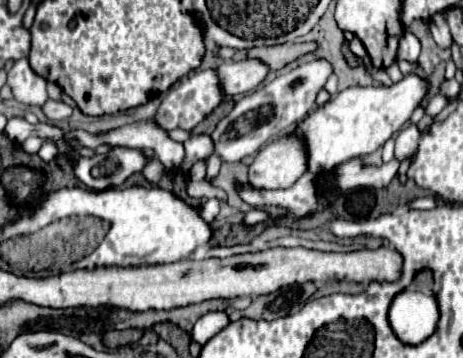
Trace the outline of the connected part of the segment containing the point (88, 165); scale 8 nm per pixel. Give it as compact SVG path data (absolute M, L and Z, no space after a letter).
M115 147L103 155L79 159L75 165L75 175L85 183L85 187L93 191L105 191L121 187L131 175L141 173L151 161L153 157L149 157L143 149Z

